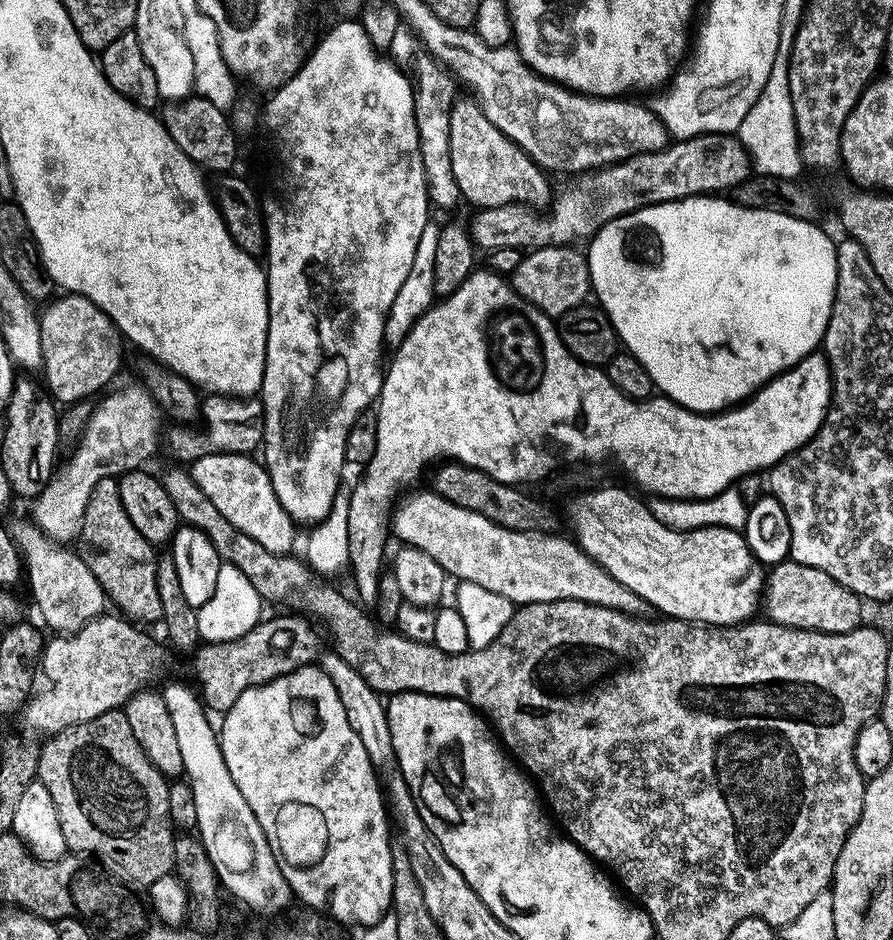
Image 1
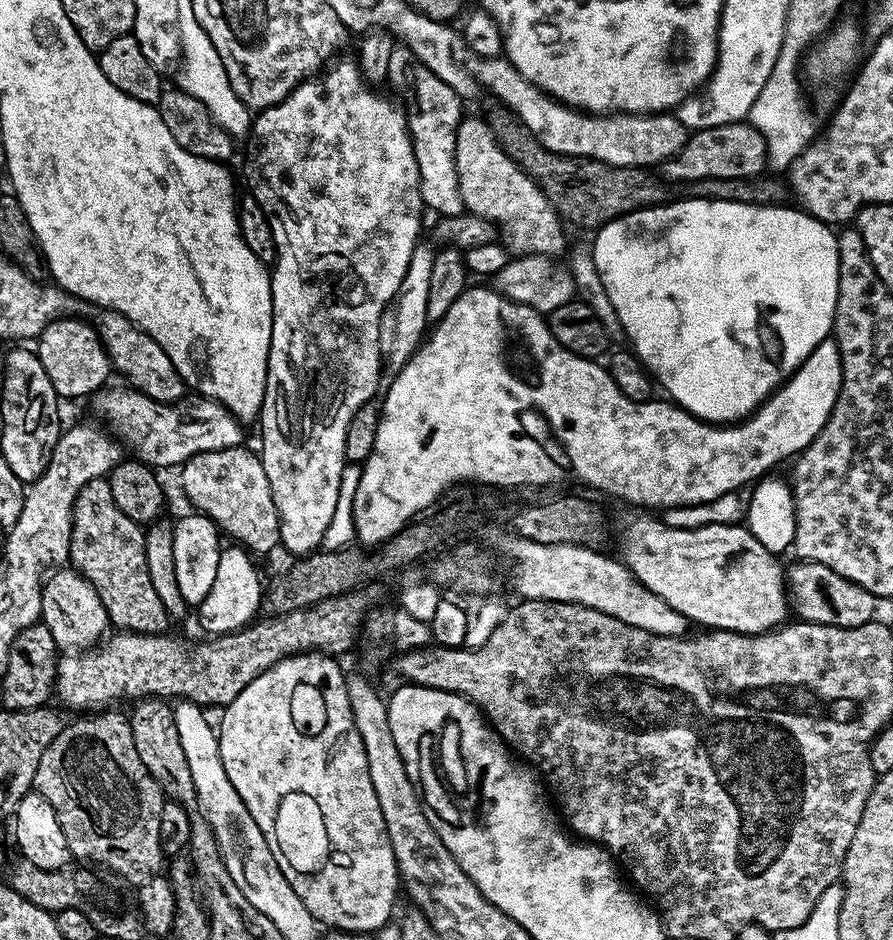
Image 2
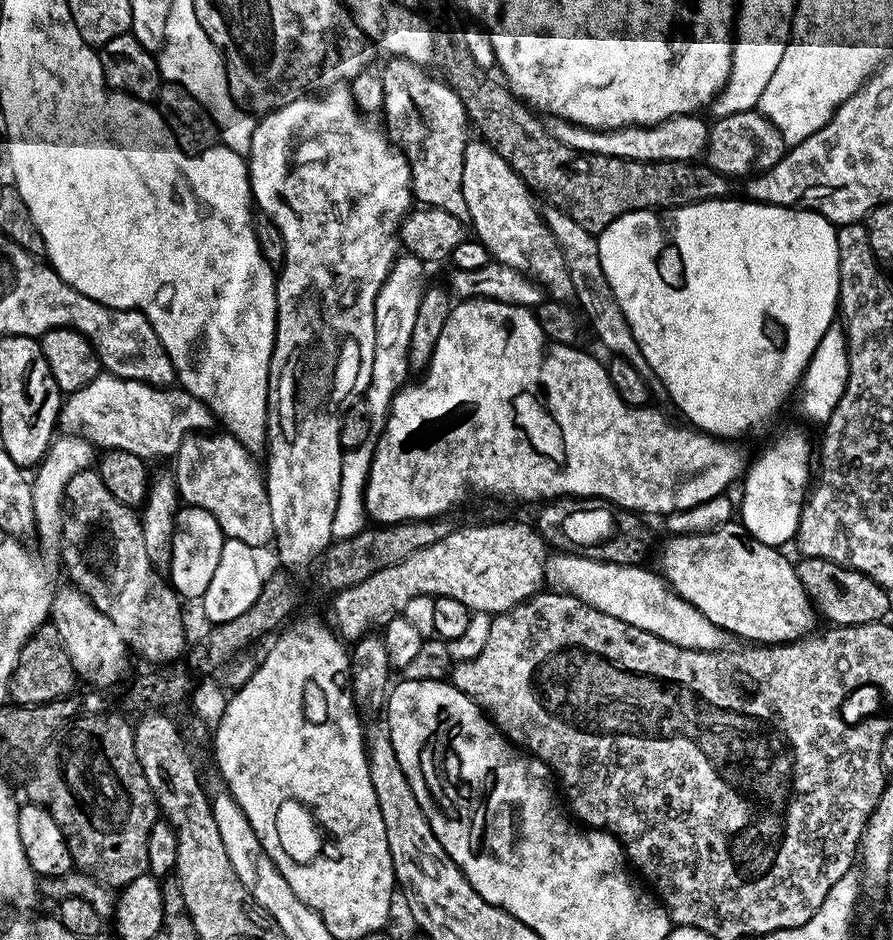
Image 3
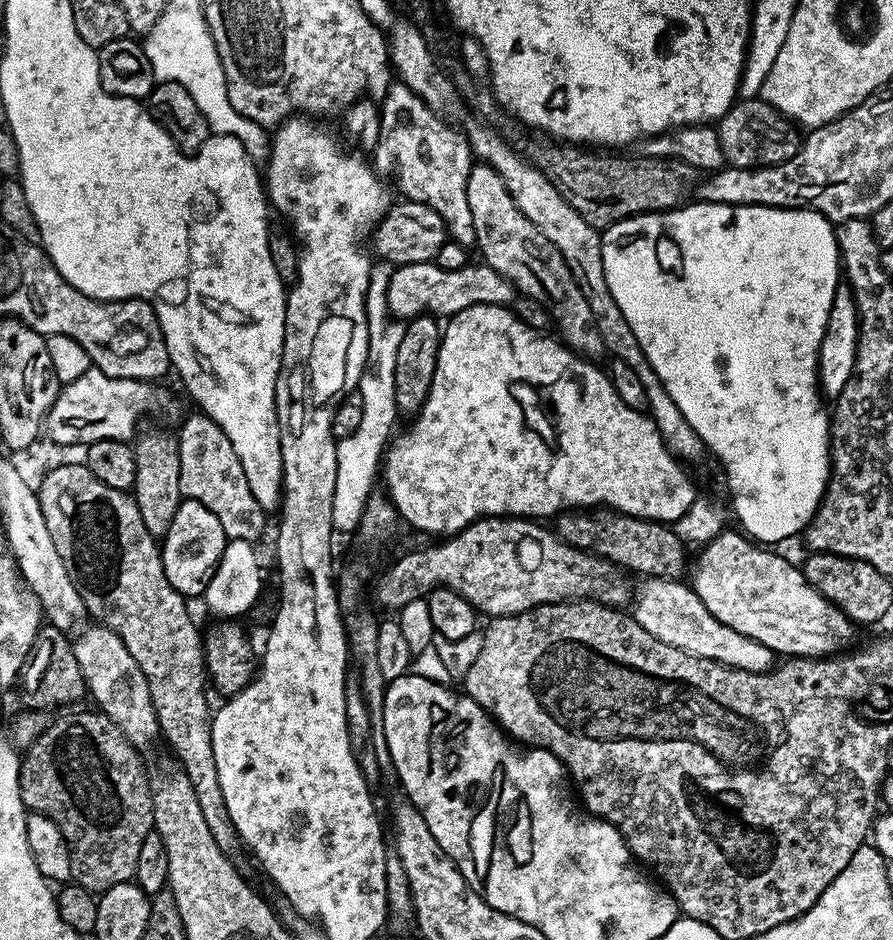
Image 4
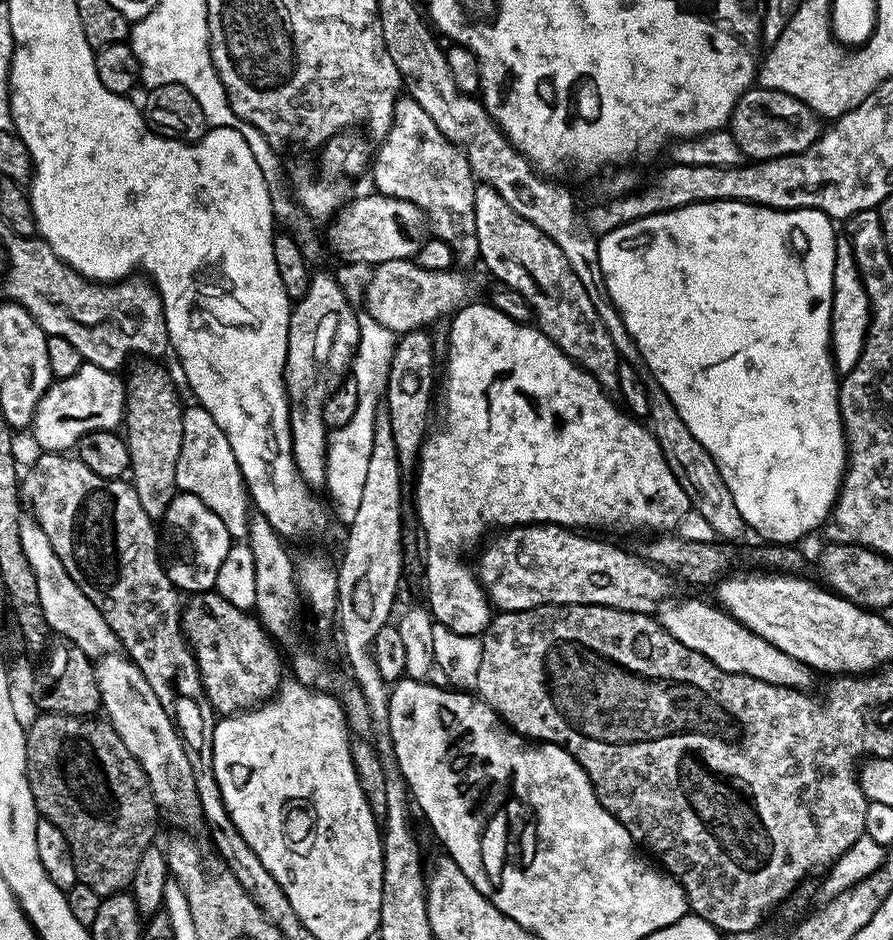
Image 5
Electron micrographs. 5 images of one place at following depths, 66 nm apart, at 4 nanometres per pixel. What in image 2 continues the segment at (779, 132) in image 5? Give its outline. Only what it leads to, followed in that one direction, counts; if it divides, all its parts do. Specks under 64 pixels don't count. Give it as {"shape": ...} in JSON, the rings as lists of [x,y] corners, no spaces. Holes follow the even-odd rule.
{"shape":[[[747,122],[702,128],[689,135],[686,146],[673,160],[664,161],[662,176],[665,181],[673,180],[685,186],[697,184],[699,180],[750,180],[769,167],[768,150],[767,140]]]}

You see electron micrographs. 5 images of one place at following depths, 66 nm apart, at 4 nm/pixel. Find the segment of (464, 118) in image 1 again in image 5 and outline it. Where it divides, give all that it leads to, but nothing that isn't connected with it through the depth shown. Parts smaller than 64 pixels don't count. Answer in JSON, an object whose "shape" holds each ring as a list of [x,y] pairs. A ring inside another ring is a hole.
{"shape":[[[477,183],[476,193],[474,194],[474,226],[478,226],[478,250],[480,251],[480,260],[482,264],[485,264],[485,266],[500,279],[499,283],[503,285],[503,287],[512,288],[518,294],[522,294],[522,298],[526,298],[526,302],[532,308],[535,327],[539,328],[542,334],[546,334],[546,338],[550,338],[550,342],[554,342],[554,346],[558,346],[558,350],[562,350],[562,354],[569,356],[578,367],[585,368],[604,389],[615,389],[616,383],[618,382],[618,366],[622,362],[620,351],[616,349],[614,342],[610,342],[610,334],[606,334],[606,326],[602,322],[602,318],[598,318],[598,310],[594,310],[594,305],[590,302],[590,297],[586,294],[585,287],[582,286],[582,282],[578,280],[577,274],[574,274],[574,270],[571,269],[570,262],[563,256],[562,250],[558,248],[550,237],[537,228],[537,226],[526,221],[521,215],[516,214],[514,210],[502,200],[501,194],[496,193],[488,184]]]}

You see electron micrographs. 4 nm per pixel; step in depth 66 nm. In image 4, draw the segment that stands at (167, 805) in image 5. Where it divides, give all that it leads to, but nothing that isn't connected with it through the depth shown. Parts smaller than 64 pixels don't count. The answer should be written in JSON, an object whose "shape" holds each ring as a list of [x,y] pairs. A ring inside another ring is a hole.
{"shape":[[[103,626],[92,627],[96,628],[86,629],[80,637],[71,641],[87,695],[96,699],[95,707],[116,723],[118,730],[122,730],[122,734],[136,749],[145,750],[162,736],[146,674],[142,674],[138,662],[130,658],[130,650],[126,650],[118,634]]]}

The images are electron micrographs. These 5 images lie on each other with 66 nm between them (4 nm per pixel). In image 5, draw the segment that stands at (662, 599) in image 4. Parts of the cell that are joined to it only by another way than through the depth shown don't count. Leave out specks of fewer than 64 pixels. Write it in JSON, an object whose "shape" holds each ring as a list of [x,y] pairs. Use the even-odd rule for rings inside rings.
{"shape":[[[672,598],[660,605],[658,619],[671,636],[682,642],[682,646],[690,646],[690,650],[710,658],[710,662],[714,662],[714,666],[722,670],[787,688],[811,689],[813,669],[798,662],[798,658],[790,658],[790,654],[782,654],[778,646],[766,642],[766,638],[754,634],[754,630],[738,623],[723,608],[712,604],[706,604],[702,600]]]}

